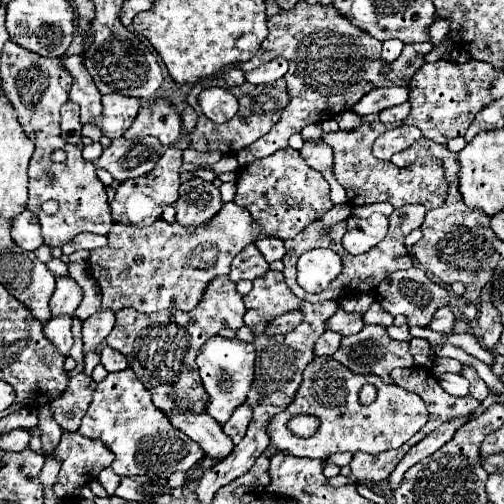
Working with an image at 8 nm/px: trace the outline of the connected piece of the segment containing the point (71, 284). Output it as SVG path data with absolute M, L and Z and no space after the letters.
M69 275L57 277L57 287L51 297L51 313L53 315L59 315L59 313L73 315L73 311L81 303L81 299L83 299L83 291L75 283L75 279L71 279Z

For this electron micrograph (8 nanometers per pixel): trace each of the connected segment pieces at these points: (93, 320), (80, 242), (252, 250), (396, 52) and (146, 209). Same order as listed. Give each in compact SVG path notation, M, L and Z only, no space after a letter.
M101 311L85 319L83 321L83 353L95 351L113 329L113 323L115 323L115 315L111 311Z
M79 233L71 242L62 247L62 251L66 255L70 255L80 249L99 249L107 245L107 237L103 235L95 235L95 233Z
M251 243L233 259L233 281L241 281L241 279L253 281L257 277L263 277L267 269L269 263L263 259L259 249Z
M389 39L389 41L383 41L383 61L391 63L395 61L399 55L401 55L401 49L403 49L403 41L395 41L395 39Z
M169 147L165 151L165 155L173 155L173 165L169 161L157 161L155 169L143 177L135 177L135 179L127 179L123 181L117 191L115 197L111 201L111 211L113 211L113 221L123 223L123 225L139 225L139 227L147 227L153 221L157 221L163 213L165 205L175 205L177 197L179 197L179 175L181 175L181 165L183 165L183 157L181 157L181 149L179 147Z

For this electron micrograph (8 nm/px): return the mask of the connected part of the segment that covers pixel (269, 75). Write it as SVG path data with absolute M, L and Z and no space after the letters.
M277 57L253 71L245 73L245 79L253 85L263 85L263 83L273 83L277 79L281 79L287 73L287 61L283 57Z

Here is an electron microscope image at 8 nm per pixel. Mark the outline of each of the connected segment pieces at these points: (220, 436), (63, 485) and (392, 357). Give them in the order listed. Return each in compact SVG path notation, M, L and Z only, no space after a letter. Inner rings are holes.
M177 413L177 415L169 415L169 421L173 423L173 427L177 427L187 437L191 437L195 443L199 443L199 447L205 451L207 457L223 459L233 449L233 443L223 433L219 423L215 423L215 419L209 417L207 413L199 413L199 415L197 413Z
M63 433L53 455L61 461L53 493L57 497L71 497L73 491L89 481L113 463L113 453L101 441L89 441L79 433Z
M365 325L357 335L343 337L341 347L335 351L333 359L337 359L341 365L345 365L349 371L361 375L361 373L371 373L383 379L383 383L393 383L389 373L395 367L413 367L413 357L409 353L409 343L407 341L393 341L389 339L385 327L381 325Z

